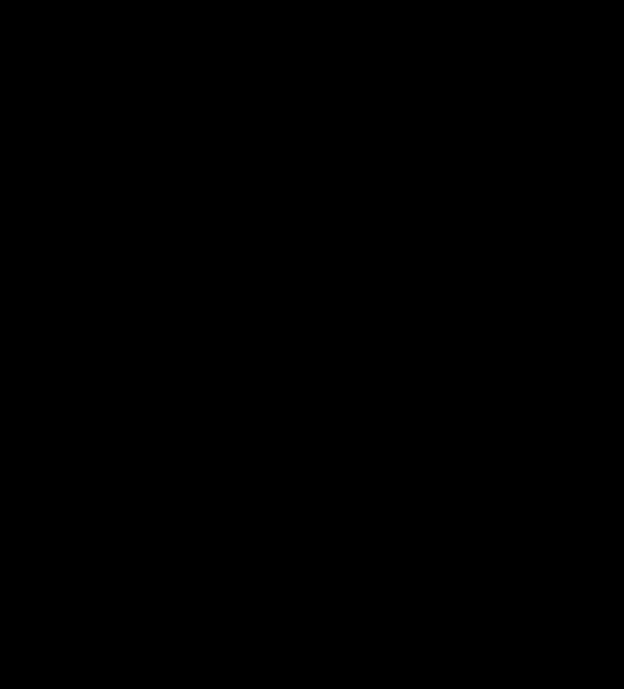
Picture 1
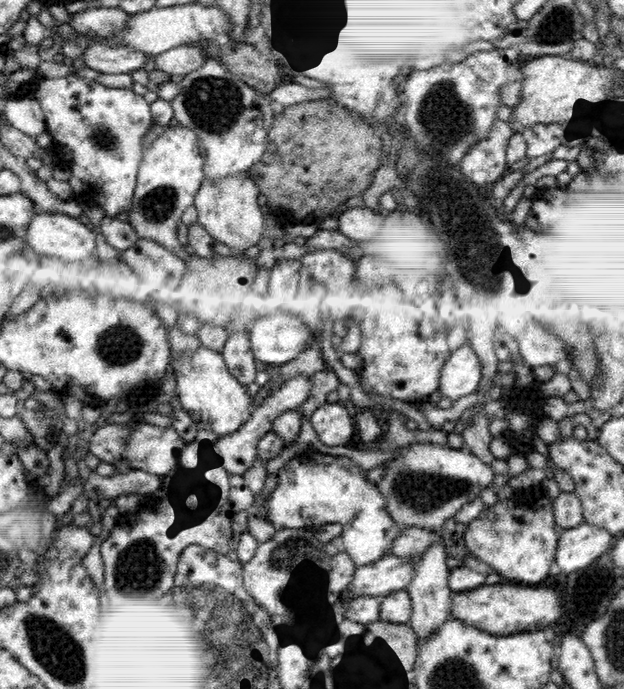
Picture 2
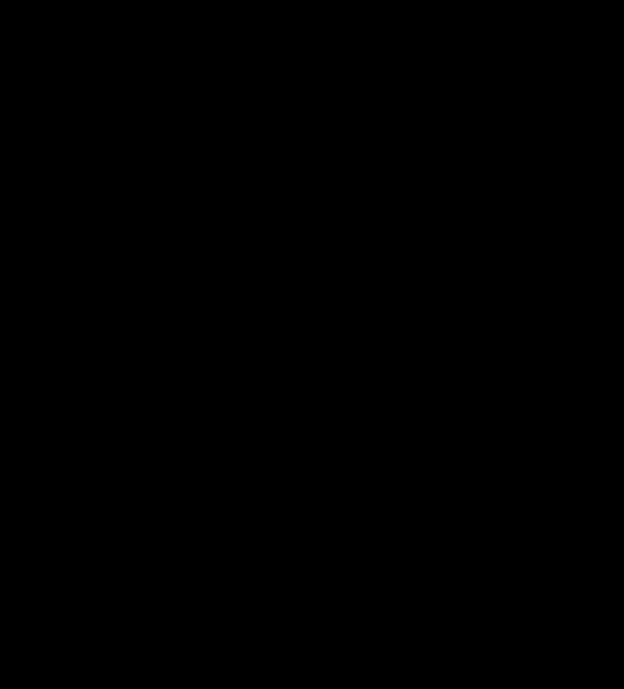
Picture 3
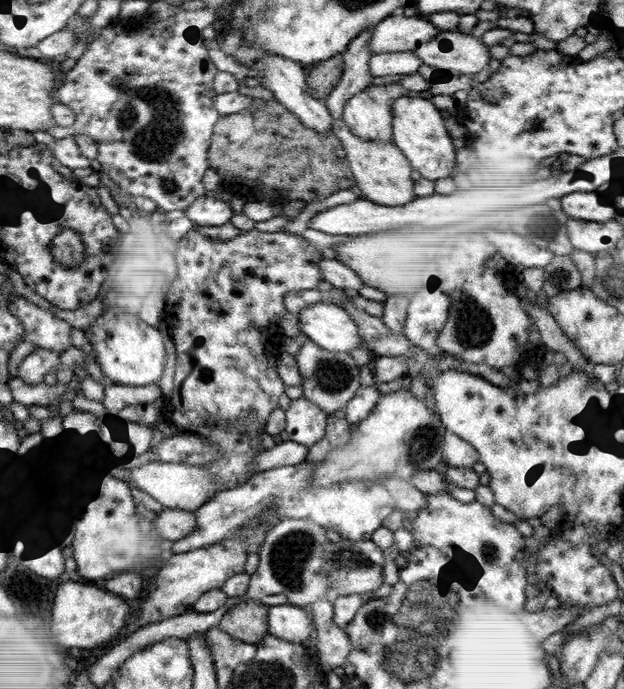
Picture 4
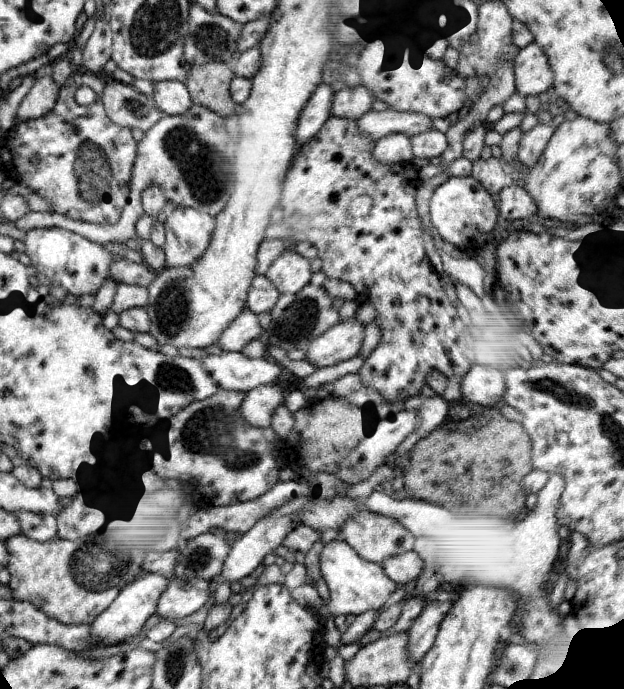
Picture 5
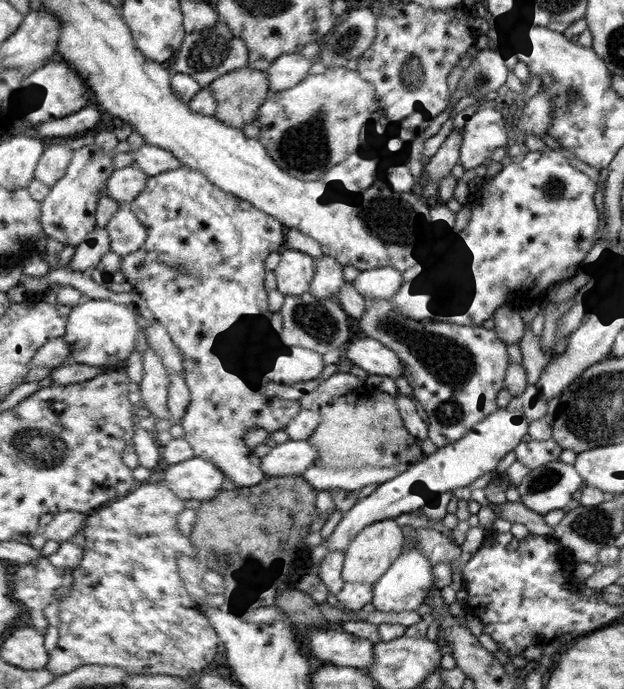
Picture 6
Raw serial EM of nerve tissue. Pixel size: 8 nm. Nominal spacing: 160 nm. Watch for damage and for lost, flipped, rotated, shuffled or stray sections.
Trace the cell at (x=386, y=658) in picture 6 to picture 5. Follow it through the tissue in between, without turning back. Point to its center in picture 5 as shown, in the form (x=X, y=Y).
(x=385, y=661)

